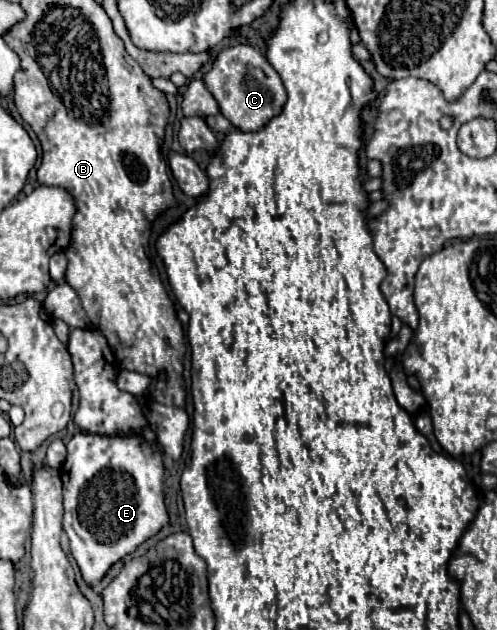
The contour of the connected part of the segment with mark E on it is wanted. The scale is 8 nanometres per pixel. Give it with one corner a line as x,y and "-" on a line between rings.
76,433
68,441
68,457
62,465
64,507
72,507
72,527
84,541
84,553
76,559
86,585
98,585
110,567
134,553
144,541
168,525
164,505
162,455
142,437
100,437

